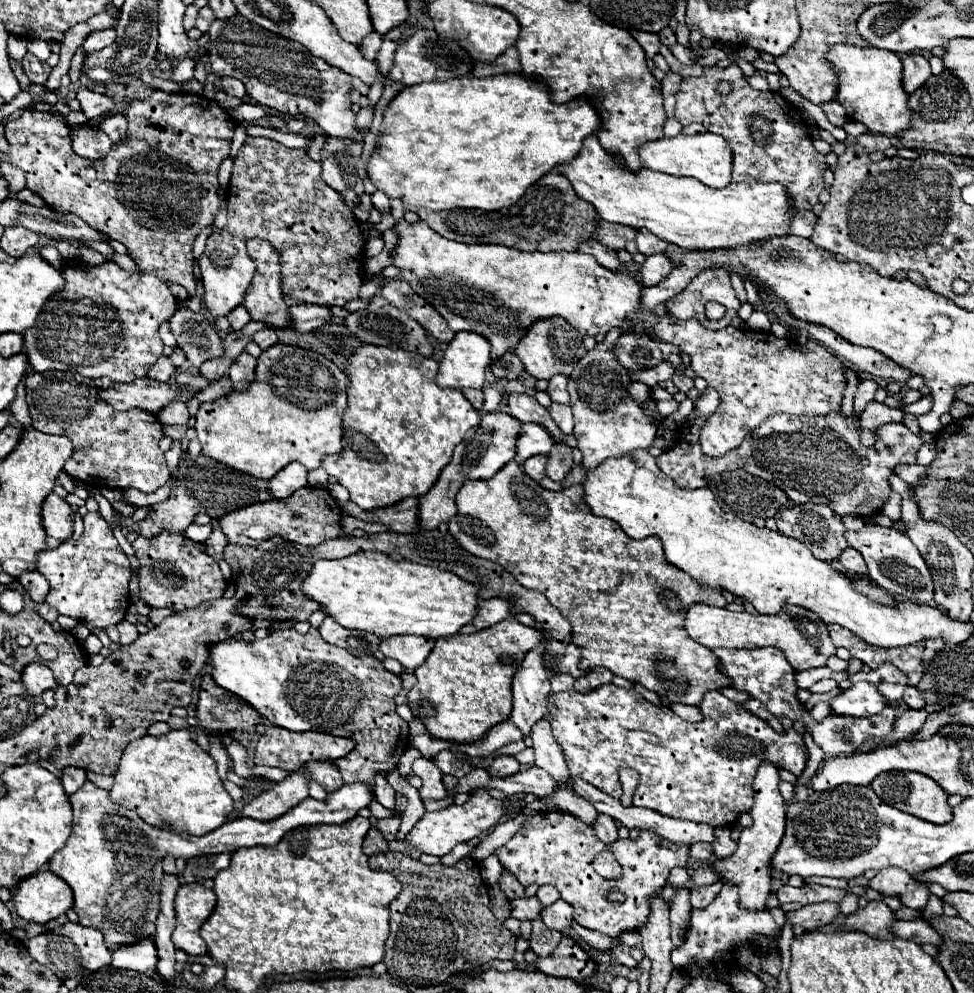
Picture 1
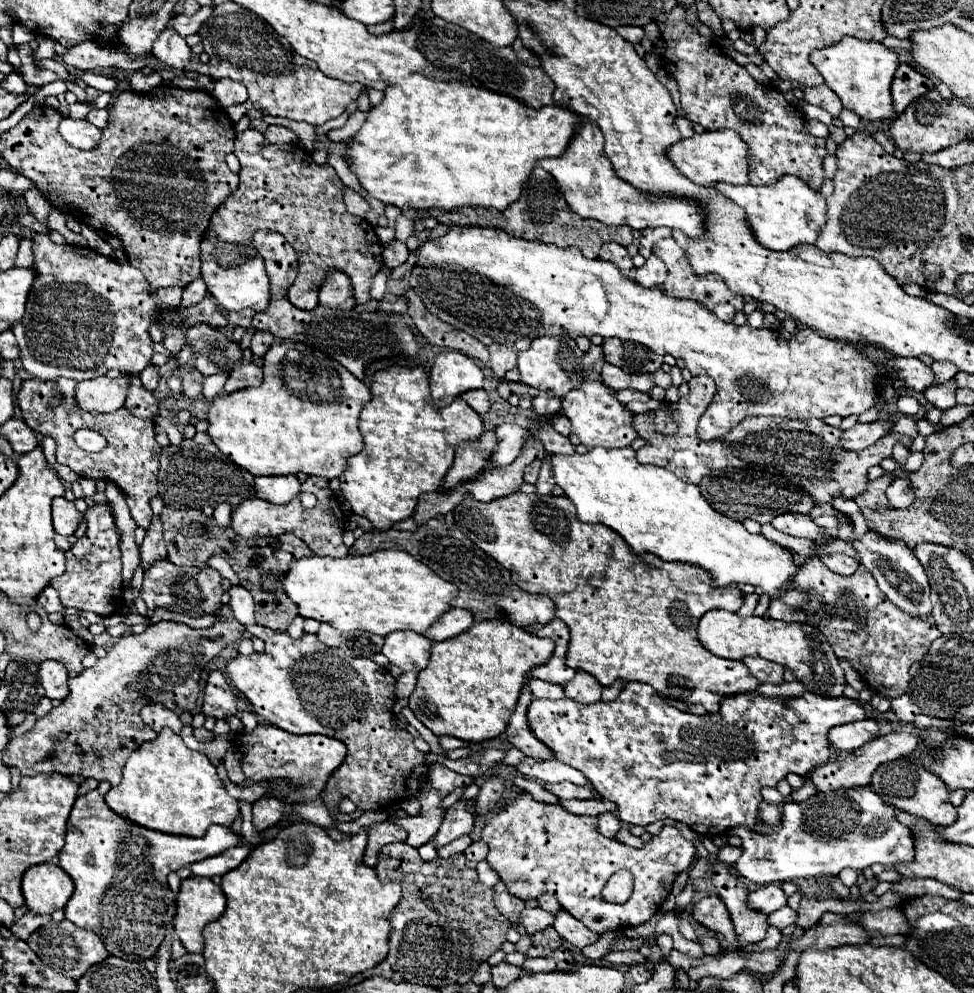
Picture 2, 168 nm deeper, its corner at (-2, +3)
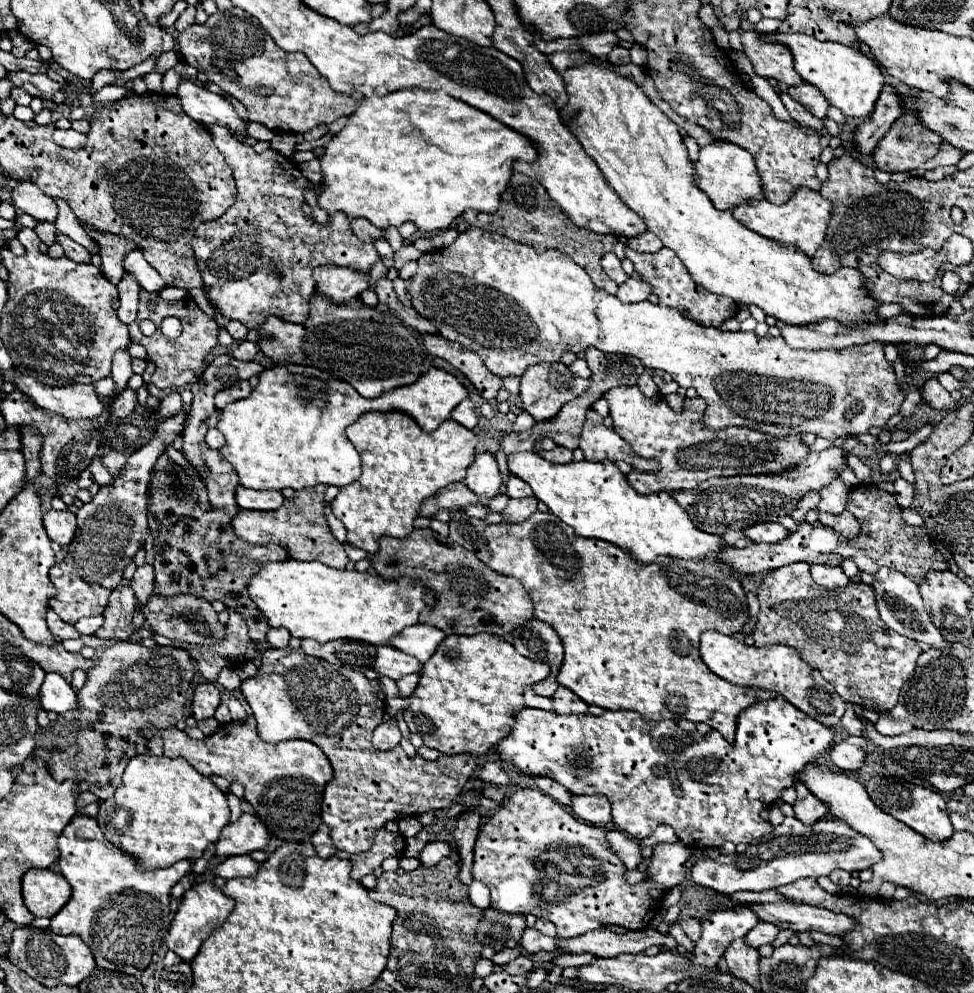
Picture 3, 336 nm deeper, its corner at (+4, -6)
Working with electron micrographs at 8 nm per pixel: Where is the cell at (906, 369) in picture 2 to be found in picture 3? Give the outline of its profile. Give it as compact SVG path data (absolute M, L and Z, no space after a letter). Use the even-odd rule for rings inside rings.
M936 376L924 380L920 394L930 408L936 408L936 410L954 410L956 408L956 402L950 398L950 392L940 386Z

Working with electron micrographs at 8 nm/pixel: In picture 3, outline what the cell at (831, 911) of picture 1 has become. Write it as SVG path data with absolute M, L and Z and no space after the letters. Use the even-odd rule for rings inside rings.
M760 922L756 928L752 928L752 930L744 936L744 940L746 940L746 944L750 944L750 946L754 946L754 948L760 948L762 944L772 944L772 942L776 940L778 932L780 932L780 928L778 928L776 924Z

